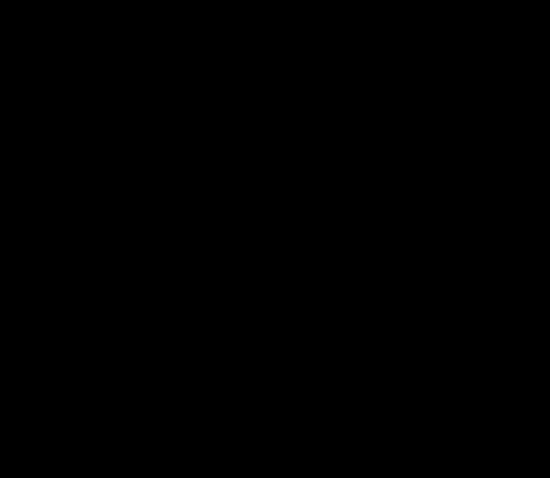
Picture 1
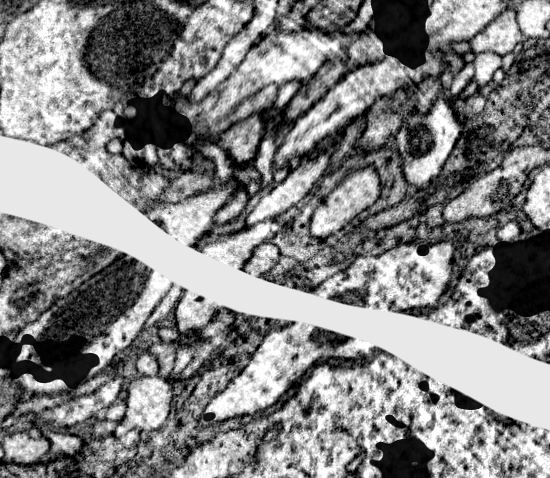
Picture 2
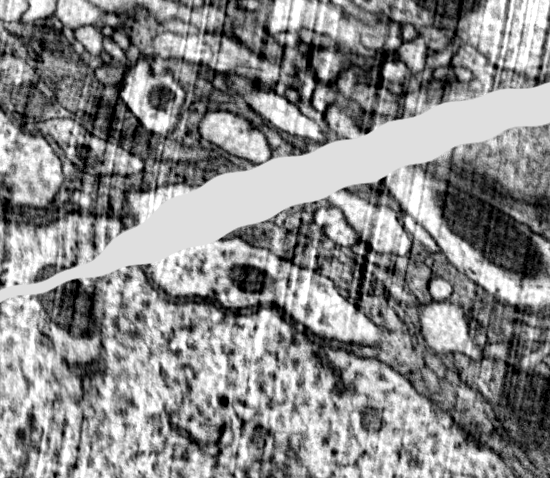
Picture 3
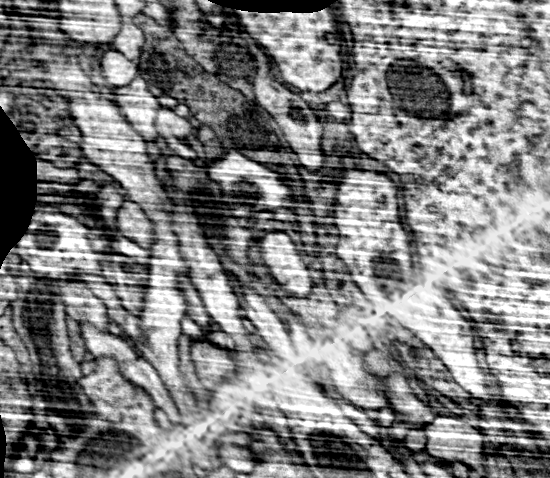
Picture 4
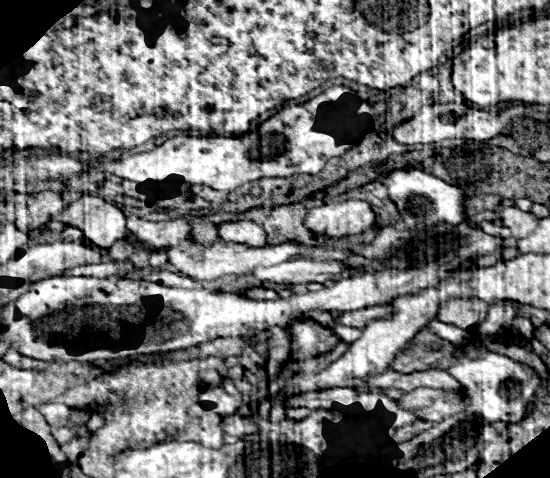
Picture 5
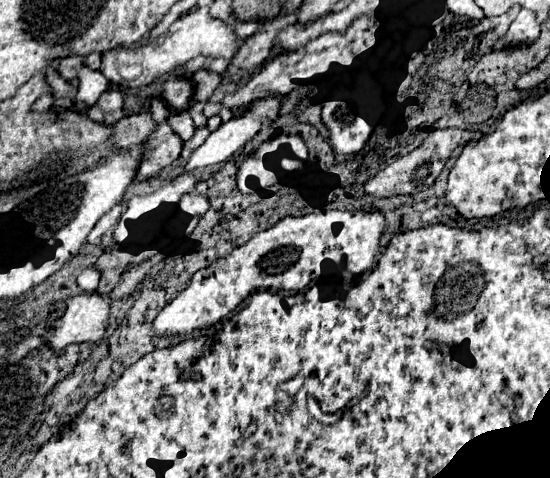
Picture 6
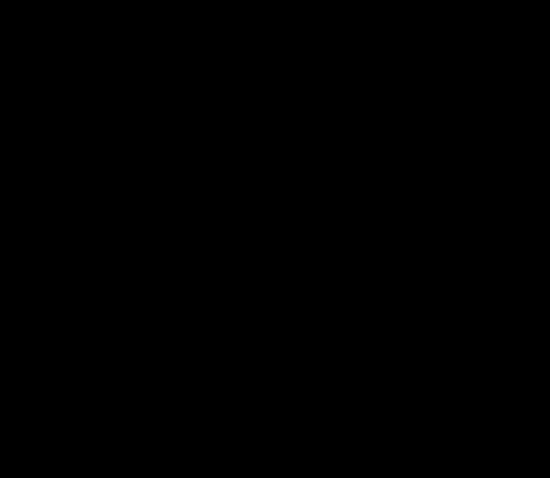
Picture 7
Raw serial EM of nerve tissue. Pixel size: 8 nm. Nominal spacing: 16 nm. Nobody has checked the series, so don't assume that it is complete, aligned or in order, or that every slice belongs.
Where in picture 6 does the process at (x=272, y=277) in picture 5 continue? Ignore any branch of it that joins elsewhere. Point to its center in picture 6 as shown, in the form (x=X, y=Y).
(x=219, y=146)

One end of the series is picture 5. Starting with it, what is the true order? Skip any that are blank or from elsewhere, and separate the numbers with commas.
5, 4, 2, 3, 6

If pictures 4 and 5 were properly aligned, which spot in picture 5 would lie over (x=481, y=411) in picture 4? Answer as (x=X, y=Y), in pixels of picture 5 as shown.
(x=103, y=180)

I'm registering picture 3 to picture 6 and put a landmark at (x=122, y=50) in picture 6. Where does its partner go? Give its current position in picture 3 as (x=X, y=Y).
(x=379, y=20)

